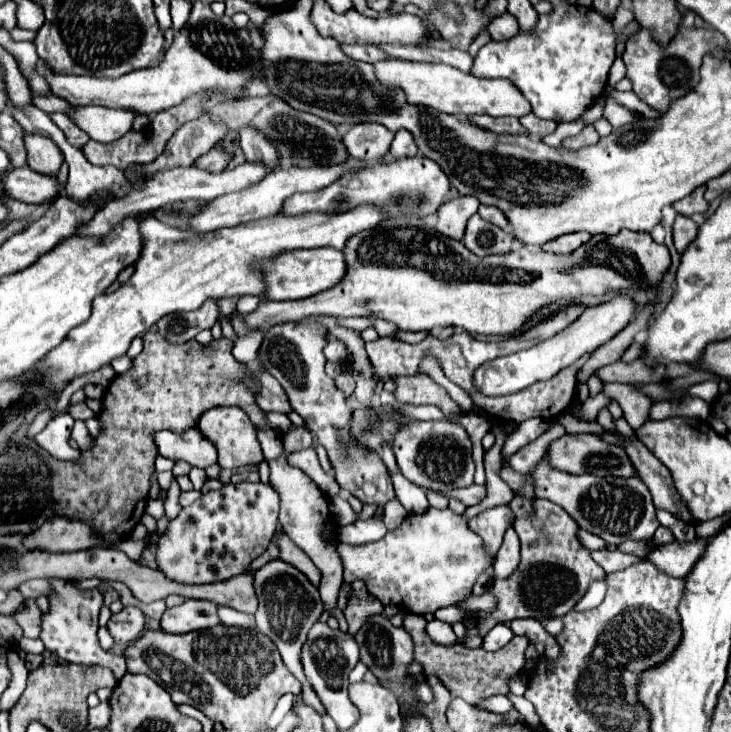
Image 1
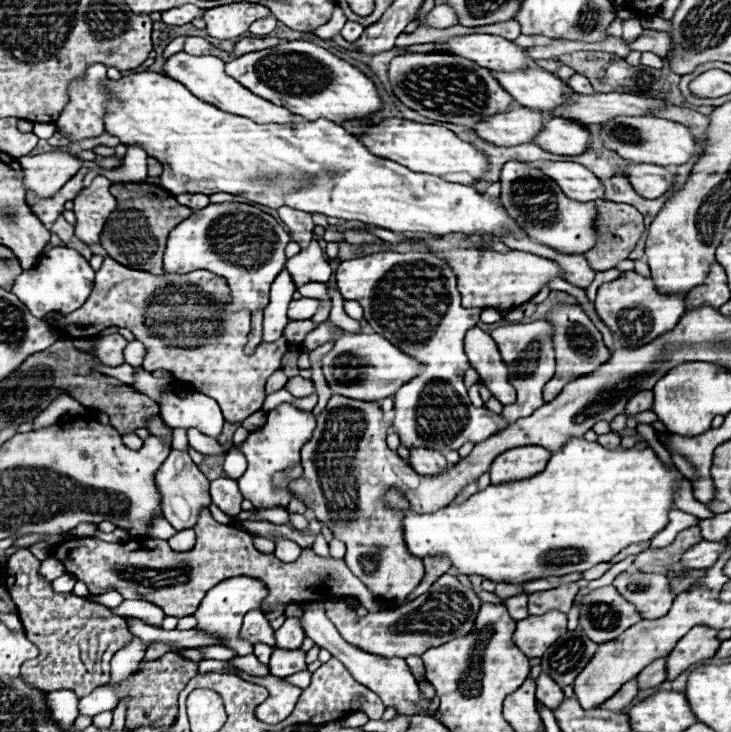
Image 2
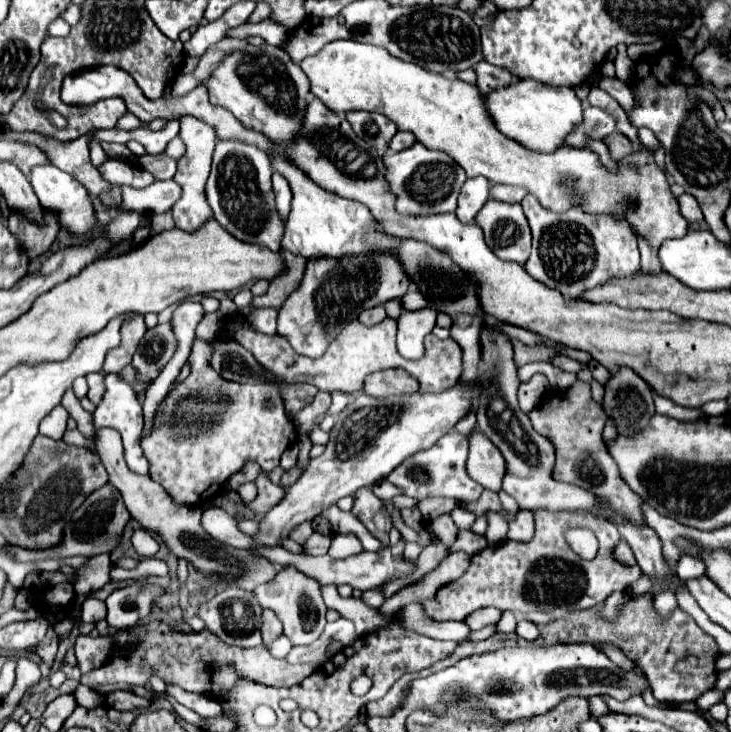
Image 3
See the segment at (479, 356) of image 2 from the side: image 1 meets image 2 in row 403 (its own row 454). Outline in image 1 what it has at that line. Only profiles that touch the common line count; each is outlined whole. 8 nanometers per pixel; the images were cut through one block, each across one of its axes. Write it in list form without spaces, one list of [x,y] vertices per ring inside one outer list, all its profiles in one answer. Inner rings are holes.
[[[532,418],[532,420],[522,422],[522,424],[514,430],[514,434],[510,434],[510,436],[506,438],[506,442],[504,442],[504,448],[502,448],[502,464],[506,464],[506,462],[508,462],[508,456],[516,454],[518,448],[522,448],[522,446],[526,446],[528,442],[536,440],[536,438],[538,438],[542,432],[546,432],[548,428],[550,428],[550,422],[540,420],[540,418]]]

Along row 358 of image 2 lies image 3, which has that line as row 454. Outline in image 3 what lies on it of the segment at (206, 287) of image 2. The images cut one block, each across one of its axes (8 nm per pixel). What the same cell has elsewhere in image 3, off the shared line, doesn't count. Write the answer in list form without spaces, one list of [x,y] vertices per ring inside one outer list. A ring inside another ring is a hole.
[[[198,340],[192,346],[190,354],[190,376],[170,392],[160,404],[156,416],[156,428],[152,436],[142,440],[144,456],[148,458],[150,470],[160,470],[160,484],[178,504],[204,504],[206,498],[216,496],[226,486],[226,480],[240,472],[248,460],[260,464],[264,472],[270,472],[278,466],[282,452],[296,440],[294,424],[284,412],[276,384],[232,384],[220,380],[212,368],[208,368],[208,356],[212,354],[212,342]],[[270,400],[272,408],[266,410],[264,402]]]

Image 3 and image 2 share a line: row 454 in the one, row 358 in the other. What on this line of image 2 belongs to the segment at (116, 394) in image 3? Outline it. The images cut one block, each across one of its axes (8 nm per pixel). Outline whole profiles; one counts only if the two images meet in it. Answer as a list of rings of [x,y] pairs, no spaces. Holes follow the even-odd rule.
[[[138,340],[130,342],[130,344],[126,346],[126,350],[124,350],[126,364],[130,364],[132,368],[136,368],[136,366],[142,366],[144,354],[146,354],[146,348],[144,348],[144,344],[142,344],[142,342],[138,342]]]

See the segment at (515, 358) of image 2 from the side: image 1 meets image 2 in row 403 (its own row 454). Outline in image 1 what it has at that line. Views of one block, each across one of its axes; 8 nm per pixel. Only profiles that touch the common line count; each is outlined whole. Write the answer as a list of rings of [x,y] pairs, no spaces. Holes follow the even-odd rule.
[[[554,424],[550,430],[546,430],[542,436],[538,436],[538,438],[534,440],[534,444],[528,444],[526,448],[522,448],[522,450],[518,452],[518,454],[520,454],[520,460],[508,460],[508,464],[510,464],[516,472],[528,476],[528,474],[534,470],[534,466],[544,458],[544,448],[548,448],[548,444],[552,444],[552,440],[560,438],[564,432],[566,432],[566,430],[564,430],[560,424]]]

